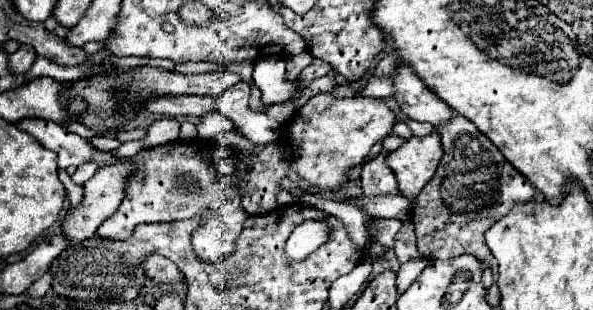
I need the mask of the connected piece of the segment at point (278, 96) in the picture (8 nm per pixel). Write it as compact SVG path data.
M274 55L268 57L260 57L254 63L254 83L258 85L258 89L262 91L262 101L266 105L274 105L274 103L282 103L286 99L298 97L302 91L302 85L288 83L284 77L284 69L286 63L284 59L278 59Z

